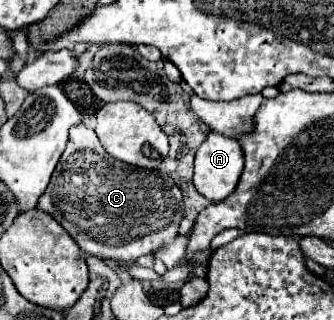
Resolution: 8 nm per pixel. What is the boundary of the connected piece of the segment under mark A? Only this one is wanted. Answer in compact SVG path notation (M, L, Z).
M210 130L208 138L204 140L204 144L196 152L194 186L210 202L222 202L224 198L228 198L236 190L242 168L244 168L244 154L242 154L240 144L230 138L222 138L222 134L214 134L214 130Z

